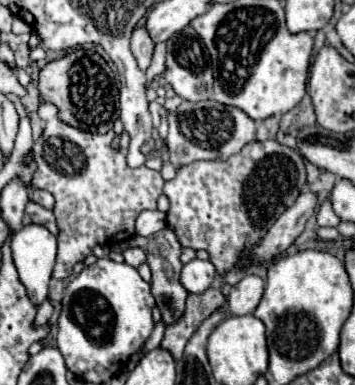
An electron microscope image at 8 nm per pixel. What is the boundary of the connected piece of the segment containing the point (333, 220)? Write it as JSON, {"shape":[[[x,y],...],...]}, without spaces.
{"shape":[[[329,197],[321,203],[321,207],[319,207],[319,211],[317,211],[317,223],[319,223],[321,227],[337,227],[337,225],[339,225],[339,217],[333,213]]]}

